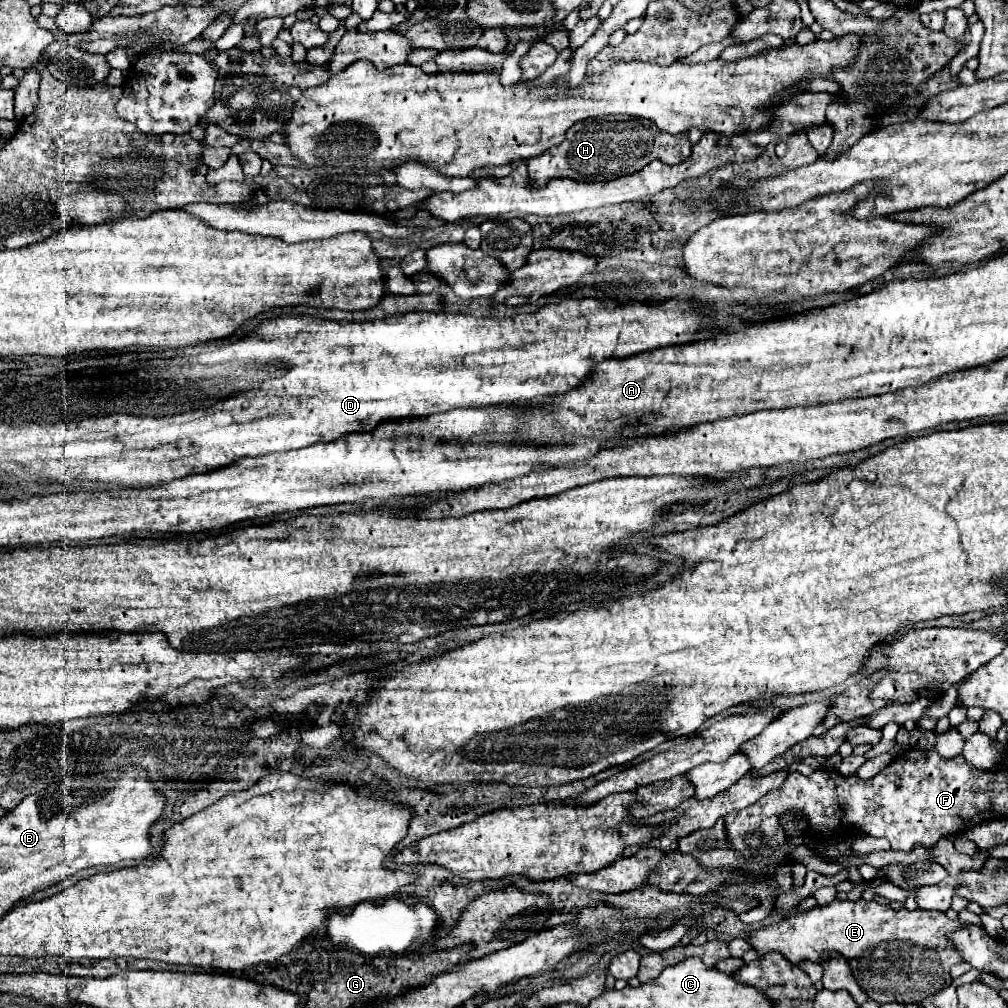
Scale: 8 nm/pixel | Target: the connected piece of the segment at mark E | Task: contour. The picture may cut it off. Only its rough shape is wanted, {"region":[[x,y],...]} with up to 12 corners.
{"region":[[834,900],[750,932],[760,956],[834,950],[878,1004],[922,1002],[962,962],[960,920]]}

